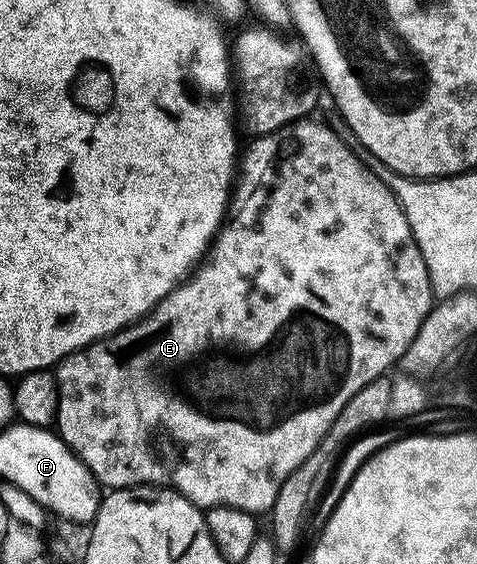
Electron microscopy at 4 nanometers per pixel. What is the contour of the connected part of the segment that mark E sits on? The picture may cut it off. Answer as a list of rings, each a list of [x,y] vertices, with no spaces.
[[[299,119],[299,120],[297,120],[297,121],[295,121],[295,122],[294,122],[294,124],[293,124],[293,125],[286,125],[286,126],[284,126],[284,128],[282,128],[282,129],[278,129],[278,130],[277,130],[277,131],[275,131],[275,133],[267,133],[267,134],[266,134],[266,136],[265,136],[265,137],[255,137],[255,138],[253,138],[253,140],[251,140],[251,141],[250,141],[250,142],[249,142],[249,143],[250,143],[250,144],[251,144],[251,145],[250,145],[250,146],[248,146],[248,147],[247,147],[247,149],[246,149],[246,154],[244,154],[244,155],[243,155],[243,157],[242,157],[242,154],[241,154],[241,157],[240,157],[240,168],[239,168],[239,169],[238,169],[238,170],[237,170],[237,173],[236,173],[236,184],[235,184],[235,185],[234,185],[234,186],[233,186],[233,189],[232,189],[232,200],[231,200],[231,201],[230,201],[230,202],[229,202],[229,205],[228,205],[228,209],[229,209],[229,212],[230,212],[230,214],[231,214],[231,213],[232,213],[232,212],[234,212],[234,214],[232,214],[232,215],[231,215],[231,217],[230,217],[230,214],[229,214],[229,217],[228,217],[228,220],[227,220],[227,221],[226,221],[226,222],[225,222],[225,224],[223,224],[223,225],[222,225],[222,226],[221,226],[221,228],[219,228],[219,229],[218,229],[218,230],[217,230],[217,233],[216,233],[216,236],[215,236],[215,237],[214,237],[214,238],[213,238],[213,241],[212,241],[212,244],[211,244],[211,245],[210,245],[210,246],[209,246],[209,249],[208,249],[208,252],[207,252],[207,253],[206,253],[206,254],[205,254],[205,257],[204,257],[204,260],[203,260],[203,261],[202,261],[202,262],[201,262],[201,264],[199,264],[199,265],[198,265],[198,266],[197,266],[197,268],[195,268],[195,269],[194,269],[194,270],[193,270],[193,272],[191,272],[191,273],[190,273],[190,274],[189,274],[189,276],[187,276],[187,277],[186,277],[186,278],[185,278],[185,280],[183,280],[183,281],[182,281],[182,282],[181,282],[181,283],[179,283],[179,284],[177,284],[177,285],[175,285],[175,286],[174,286],[174,289],[173,289],[173,291],[172,291],[172,292],[170,292],[170,294],[169,294],[169,295],[167,295],[167,297],[166,297],[166,298],[165,298],[165,299],[163,299],[163,300],[162,300],[162,302],[161,302],[161,303],[160,303],[160,304],[158,304],[158,305],[156,305],[156,306],[154,306],[154,308],[153,308],[153,310],[152,310],[152,311],[151,311],[151,312],[149,312],[149,313],[147,313],[147,314],[146,314],[146,316],[145,316],[145,317],[143,317],[143,318],[141,318],[141,319],[139,319],[139,320],[137,320],[137,321],[135,321],[135,322],[133,322],[133,323],[131,323],[131,324],[129,324],[129,325],[127,325],[127,326],[126,326],[126,328],[125,328],[125,329],[119,329],[119,330],[118,330],[118,332],[116,332],[116,333],[111,333],[111,334],[110,334],[110,336],[109,336],[109,337],[103,337],[103,338],[102,338],[102,340],[101,340],[101,341],[94,341],[94,342],[92,342],[92,343],[91,343],[91,345],[88,345],[88,346],[85,346],[85,347],[83,347],[83,348],[80,348],[80,349],[76,349],[76,350],[74,350],[74,352],[73,352],[73,353],[69,353],[69,355],[68,355],[68,356],[66,356],[66,357],[63,357],[63,358],[62,358],[62,360],[61,360],[61,361],[59,361],[59,362],[58,362],[58,364],[57,364],[57,366],[56,366],[56,376],[57,376],[57,379],[58,379],[58,419],[57,419],[57,422],[56,422],[56,432],[57,432],[57,434],[58,434],[58,436],[59,436],[59,437],[61,437],[61,438],[62,438],[62,442],[63,442],[63,443],[64,443],[64,444],[65,444],[65,445],[67,445],[67,447],[68,447],[68,448],[70,448],[70,450],[72,450],[72,452],[74,452],[74,454],[75,454],[75,455],[76,455],[76,456],[77,456],[77,457],[78,457],[78,458],[80,458],[80,460],[82,460],[82,461],[83,461],[83,463],[84,463],[84,464],[86,464],[86,465],[87,465],[87,466],[88,466],[88,468],[89,468],[89,469],[91,469],[91,471],[93,471],[93,472],[94,472],[94,478],[95,478],[95,479],[96,479],[96,480],[97,480],[97,481],[98,481],[98,482],[99,482],[99,483],[101,483],[101,484],[102,484],[102,485],[103,485],[103,486],[106,486],[106,485],[108,485],[108,486],[106,486],[106,487],[109,487],[109,488],[110,488],[110,489],[111,489],[111,490],[115,490],[115,489],[126,489],[126,488],[128,488],[128,487],[130,487],[130,486],[145,486],[145,485],[146,485],[146,484],[147,484],[147,481],[148,481],[148,479],[146,479],[146,465],[147,465],[147,469],[148,469],[148,454],[147,454],[147,451],[146,451],[146,444],[145,444],[145,443],[144,443],[144,439],[143,439],[143,435],[144,435],[144,429],[145,429],[145,428],[147,428],[147,427],[149,427],[149,426],[150,426],[150,425],[159,425],[159,424],[160,424],[160,423],[161,423],[161,424],[162,424],[162,425],[166,425],[166,426],[171,426],[171,427],[173,427],[173,428],[174,428],[174,430],[177,430],[177,434],[178,434],[178,437],[179,437],[179,438],[181,438],[181,439],[182,439],[182,440],[183,440],[183,441],[184,441],[184,446],[185,446],[185,448],[186,448],[186,453],[188,453],[188,455],[190,455],[190,457],[194,457],[194,459],[200,459],[200,461],[202,461],[202,467],[194,467],[194,465],[188,465],[188,467],[185,467],[185,468],[183,468],[183,469],[180,469],[180,477],[178,477],[178,479],[177,479],[177,482],[178,482],[178,483],[179,483],[179,487],[178,487],[178,489],[184,489],[184,490],[185,490],[185,497],[186,497],[186,498],[187,498],[187,499],[188,499],[188,500],[190,500],[190,501],[191,501],[191,503],[192,503],[192,504],[193,504],[193,505],[196,505],[196,506],[199,506],[199,507],[201,507],[201,508],[202,508],[202,509],[203,509],[203,510],[208,510],[208,509],[211,509],[211,508],[212,508],[212,507],[216,507],[216,506],[217,506],[217,505],[227,505],[227,506],[228,506],[228,507],[236,507],[236,508],[237,508],[237,509],[243,509],[243,510],[244,510],[244,511],[248,511],[248,512],[249,512],[249,513],[253,513],[253,514],[255,514],[255,515],[266,515],[266,514],[269,514],[269,511],[270,511],[270,508],[271,508],[271,507],[273,507],[273,505],[274,505],[274,504],[275,504],[275,503],[276,503],[276,495],[280,495],[280,487],[284,487],[284,479],[288,479],[288,475],[292,475],[292,471],[296,471],[296,467],[300,467],[300,463],[304,463],[304,459],[308,459],[308,455],[312,455],[312,451],[316,451],[316,447],[317,447],[317,446],[318,446],[318,444],[319,444],[319,443],[320,443],[320,439],[324,439],[324,435],[325,435],[325,434],[326,434],[326,432],[327,432],[327,431],[328,431],[328,427],[332,427],[332,423],[333,423],[333,422],[334,422],[334,420],[335,420],[335,419],[336,419],[336,415],[340,415],[340,411],[341,411],[341,410],[342,410],[342,408],[343,408],[343,407],[344,407],[344,403],[348,403],[348,399],[352,399],[352,395],[356,395],[356,391],[360,391],[360,387],[364,387],[364,386],[365,386],[365,385],[367,385],[367,384],[368,384],[368,383],[372,383],[372,379],[376,379],[376,378],[377,378],[377,377],[380,377],[380,376],[383,376],[383,374],[385,374],[385,373],[386,373],[386,372],[387,372],[387,371],[390,371],[390,370],[386,370],[386,369],[390,369],[390,368],[392,368],[392,367],[393,367],[393,365],[395,365],[395,366],[397,366],[397,365],[398,365],[398,364],[399,364],[399,362],[401,362],[401,359],[402,359],[402,356],[403,356],[403,355],[404,355],[404,351],[408,351],[408,347],[409,347],[409,346],[410,346],[410,344],[411,344],[411,343],[412,343],[412,339],[416,339],[416,331],[420,331],[420,323],[424,323],[424,319],[425,319],[425,318],[426,318],[426,316],[428,316],[428,314],[429,314],[429,313],[430,313],[430,310],[431,310],[431,309],[433,309],[433,308],[434,308],[434,306],[435,306],[435,304],[436,304],[436,298],[435,298],[435,295],[434,295],[434,288],[432,288],[432,287],[431,287],[431,286],[430,286],[430,276],[429,276],[429,275],[428,275],[428,267],[427,267],[427,266],[426,266],[426,264],[425,264],[425,263],[424,263],[424,255],[420,255],[420,247],[419,247],[419,246],[418,246],[418,244],[417,244],[417,243],[416,243],[416,239],[415,239],[415,238],[414,238],[414,236],[413,236],[413,235],[412,235],[412,231],[411,231],[411,230],[410,230],[410,224],[409,224],[409,223],[408,223],[408,219],[407,219],[407,218],[406,218],[406,216],[405,216],[405,215],[404,215],[404,211],[403,211],[403,210],[402,210],[402,205],[401,205],[401,204],[400,204],[400,203],[399,203],[399,201],[398,201],[398,196],[396,196],[396,194],[394,194],[394,192],[392,192],[392,190],[390,190],[390,188],[388,188],[388,186],[386,186],[386,185],[385,185],[385,184],[384,184],[384,182],[383,182],[383,181],[381,181],[381,180],[380,180],[380,179],[379,179],[379,177],[377,177],[377,176],[376,176],[376,174],[375,174],[375,173],[374,173],[374,170],[373,170],[373,168],[370,168],[370,167],[367,167],[367,166],[366,166],[366,169],[365,169],[365,167],[364,167],[364,166],[362,166],[362,161],[361,161],[361,159],[360,159],[360,158],[358,158],[358,157],[357,157],[357,155],[356,155],[356,154],[354,154],[354,153],[353,153],[353,151],[352,151],[352,150],[350,150],[350,149],[349,149],[349,147],[348,147],[348,146],[346,146],[346,145],[345,145],[345,143],[344,143],[344,142],[342,142],[342,141],[341,141],[341,139],[340,139],[340,138],[338,138],[338,137],[337,137],[337,135],[336,135],[336,134],[334,134],[334,133],[333,133],[333,131],[332,131],[332,130],[330,130],[330,129],[329,129],[329,127],[328,127],[328,126],[326,126],[326,125],[321,125],[321,123],[320,123],[320,122],[318,122],[318,121],[310,121],[310,120],[311,120],[311,119]]]

